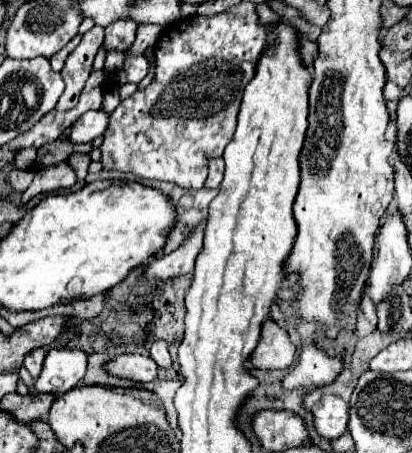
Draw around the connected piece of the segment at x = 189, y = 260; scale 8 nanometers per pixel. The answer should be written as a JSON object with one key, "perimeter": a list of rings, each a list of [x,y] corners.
{"perimeter":[[[199,223],[193,229],[193,233],[187,235],[183,245],[177,247],[173,253],[159,259],[151,259],[145,271],[145,277],[149,281],[167,281],[171,277],[191,273],[195,267],[195,257],[203,245],[203,229],[205,229],[205,223]]]}

